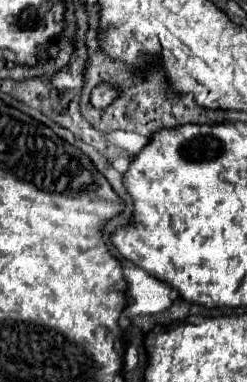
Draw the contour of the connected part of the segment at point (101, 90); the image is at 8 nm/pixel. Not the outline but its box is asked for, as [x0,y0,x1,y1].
[91,84,117,108]

